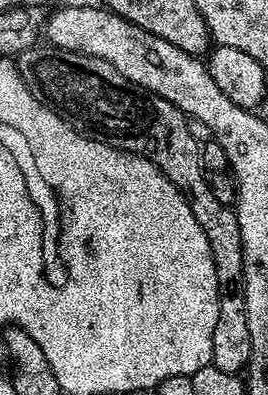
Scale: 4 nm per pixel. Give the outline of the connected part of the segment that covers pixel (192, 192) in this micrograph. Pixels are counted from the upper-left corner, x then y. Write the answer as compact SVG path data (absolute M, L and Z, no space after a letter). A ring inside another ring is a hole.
M39 44L23 50L17 55L16 65L24 84L32 92L34 98L40 99L52 112L56 112L68 123L75 134L83 134L87 140L97 139L116 150L124 150L127 154L139 154L147 158L170 183L181 192L185 205L192 208L192 216L196 216L196 224L204 228L204 236L208 236L208 248L212 248L212 260L216 268L218 292L218 319L216 332L212 332L212 356L210 361L213 366L220 368L220 372L241 375L250 365L250 349L252 340L248 336L248 320L246 319L246 299L242 293L242 277L244 276L244 260L242 259L242 241L240 240L240 224L237 213L230 210L214 195L210 187L211 179L202 164L202 148L197 140L188 132L187 117L180 108L176 108L168 100L156 96L152 92L143 90L141 86L132 86L130 81L110 62L97 58L91 54L77 54L60 50L57 46Z

